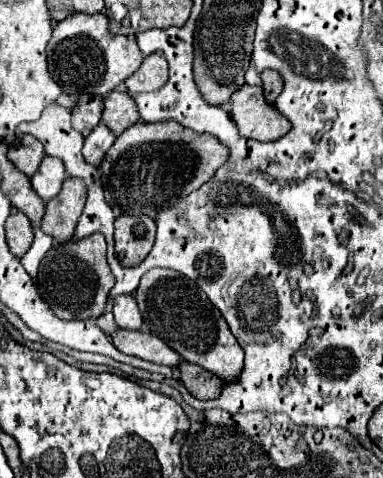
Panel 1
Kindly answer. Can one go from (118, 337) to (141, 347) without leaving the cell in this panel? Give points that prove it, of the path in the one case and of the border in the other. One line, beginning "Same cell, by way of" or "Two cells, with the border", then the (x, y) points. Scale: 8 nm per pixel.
Same cell, by way of (130, 346)

